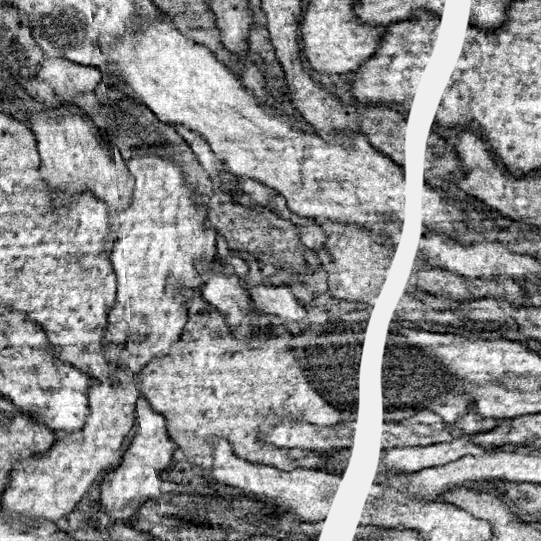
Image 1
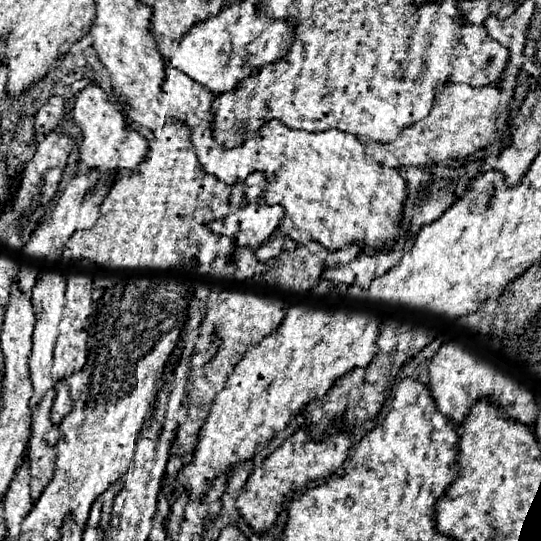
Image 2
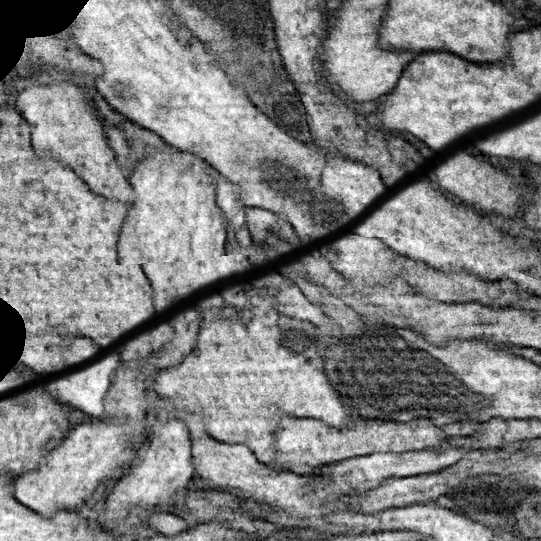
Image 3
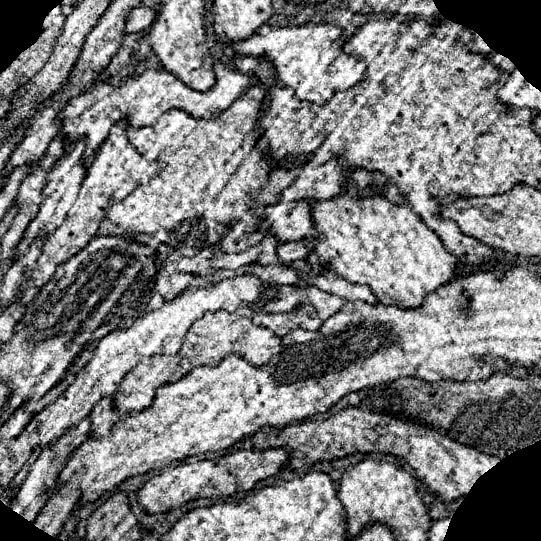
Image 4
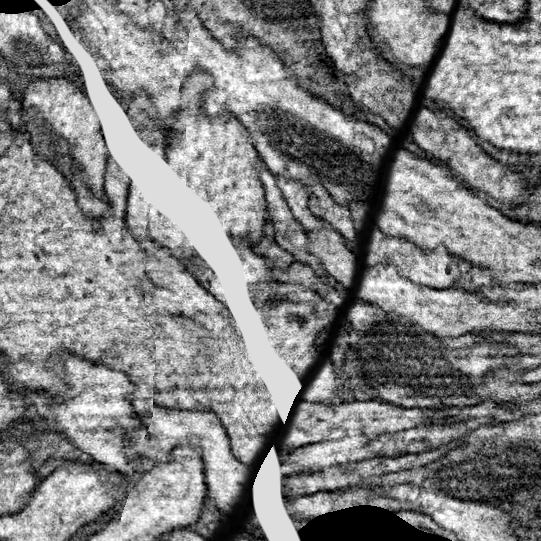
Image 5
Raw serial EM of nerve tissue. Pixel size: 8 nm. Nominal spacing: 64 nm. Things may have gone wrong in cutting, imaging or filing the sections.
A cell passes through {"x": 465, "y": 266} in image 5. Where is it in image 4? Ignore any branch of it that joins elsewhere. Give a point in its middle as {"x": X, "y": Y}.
{"x": 104, "y": 417}

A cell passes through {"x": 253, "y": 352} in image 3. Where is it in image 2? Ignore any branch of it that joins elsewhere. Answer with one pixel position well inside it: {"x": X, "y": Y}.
{"x": 155, "y": 194}

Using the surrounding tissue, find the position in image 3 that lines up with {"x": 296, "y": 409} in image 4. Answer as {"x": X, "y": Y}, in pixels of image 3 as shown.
{"x": 356, "y": 176}

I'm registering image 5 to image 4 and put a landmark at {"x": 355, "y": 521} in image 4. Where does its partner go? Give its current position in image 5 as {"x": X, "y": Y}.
{"x": 438, "y": 28}

